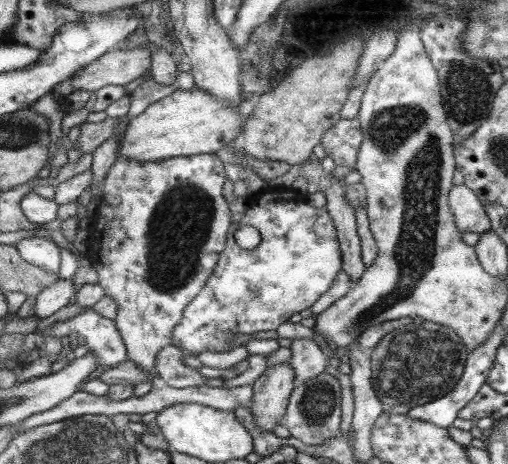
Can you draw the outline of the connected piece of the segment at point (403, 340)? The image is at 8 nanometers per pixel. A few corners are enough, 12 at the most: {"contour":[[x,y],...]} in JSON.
{"contour":[[436,322],[390,330],[371,354],[384,408],[446,397],[469,348]]}

